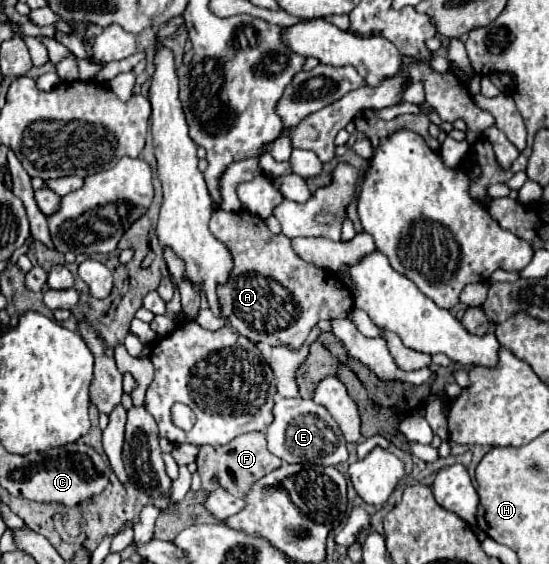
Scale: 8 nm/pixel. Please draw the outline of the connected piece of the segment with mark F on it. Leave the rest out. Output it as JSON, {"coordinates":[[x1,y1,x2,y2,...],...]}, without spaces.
{"coordinates":[[245,433,241,437,235,437,231,443,219,445,219,447,203,445,199,447,199,455,197,455,197,471,203,481,203,491,211,493,217,487,223,487,235,497,245,497,249,487,257,479,275,471,279,465,281,465,281,459,273,457,273,453,269,453,267,449,265,433]]}

